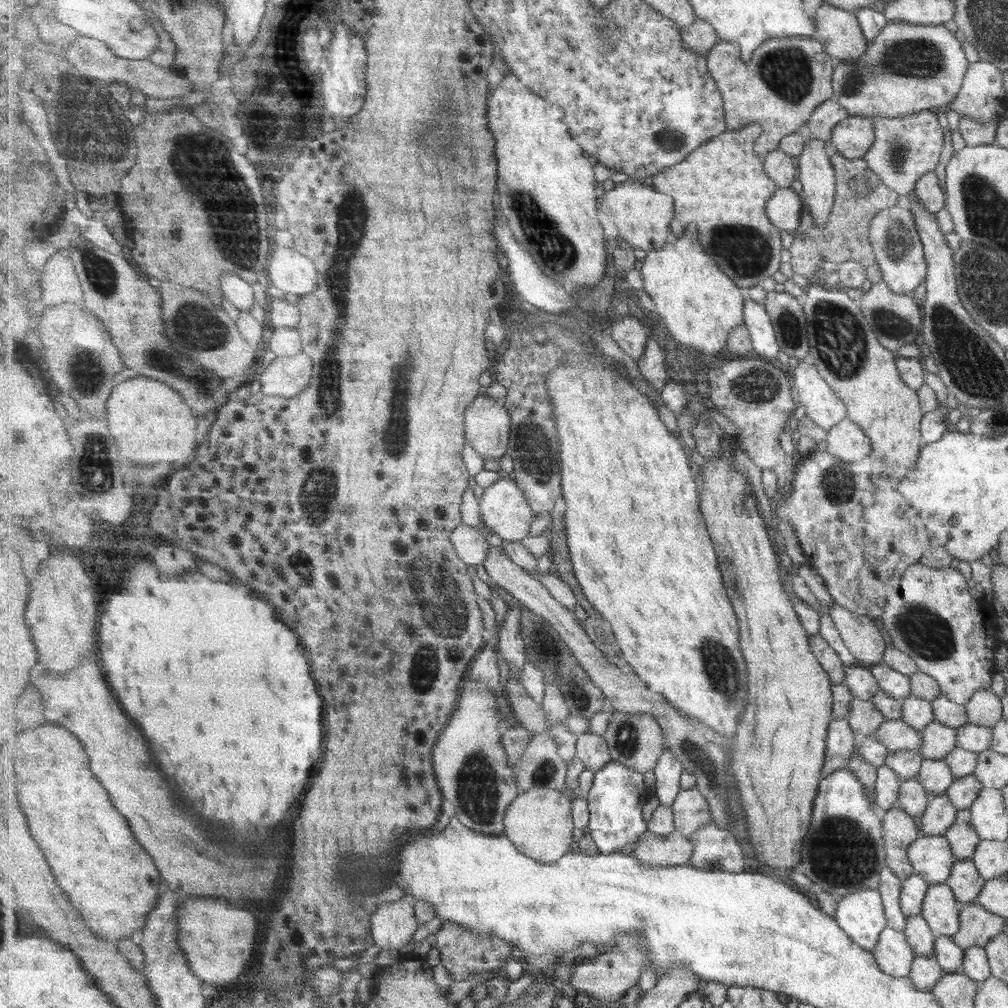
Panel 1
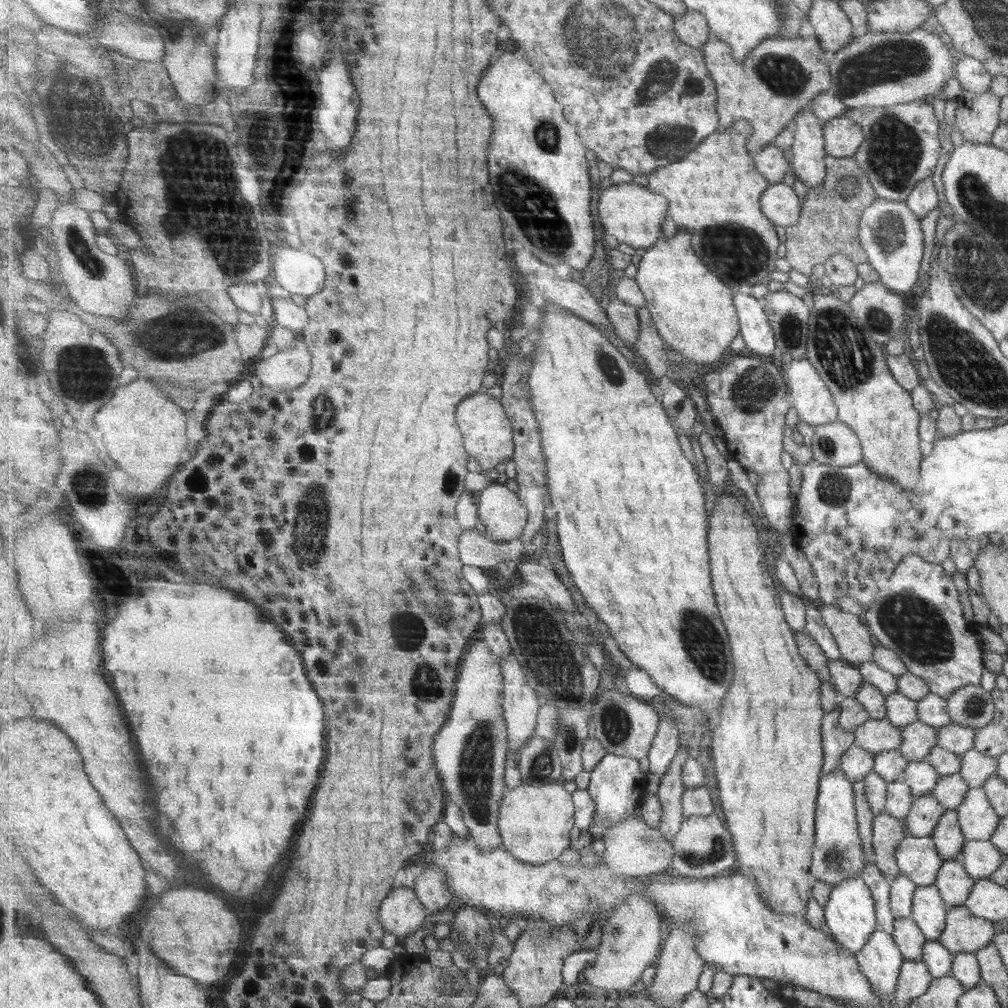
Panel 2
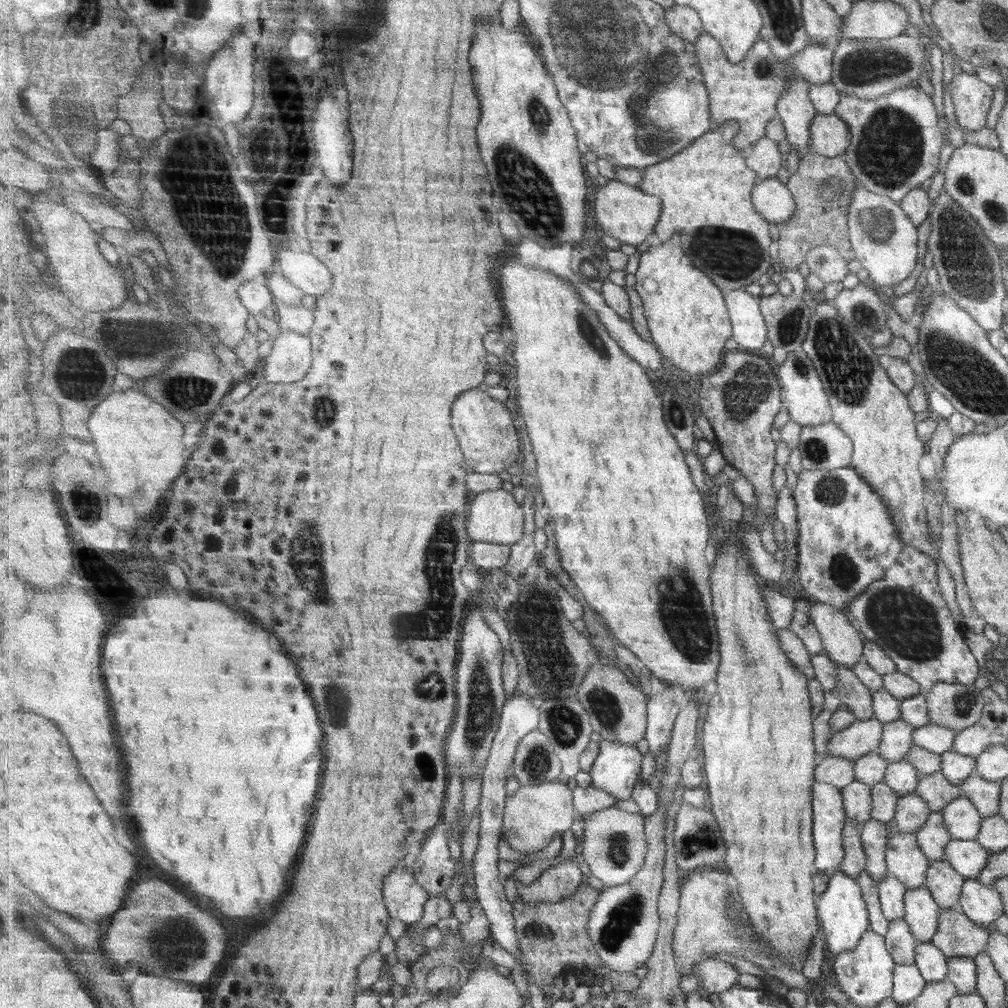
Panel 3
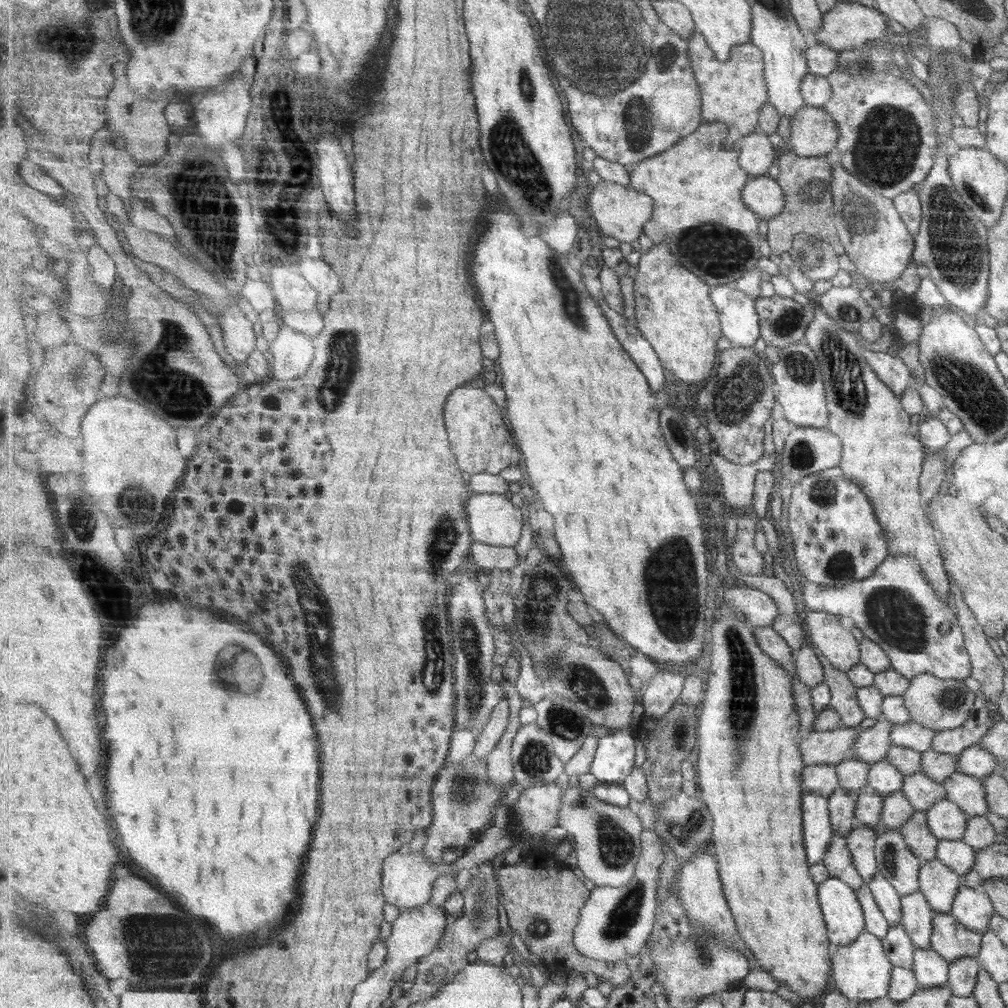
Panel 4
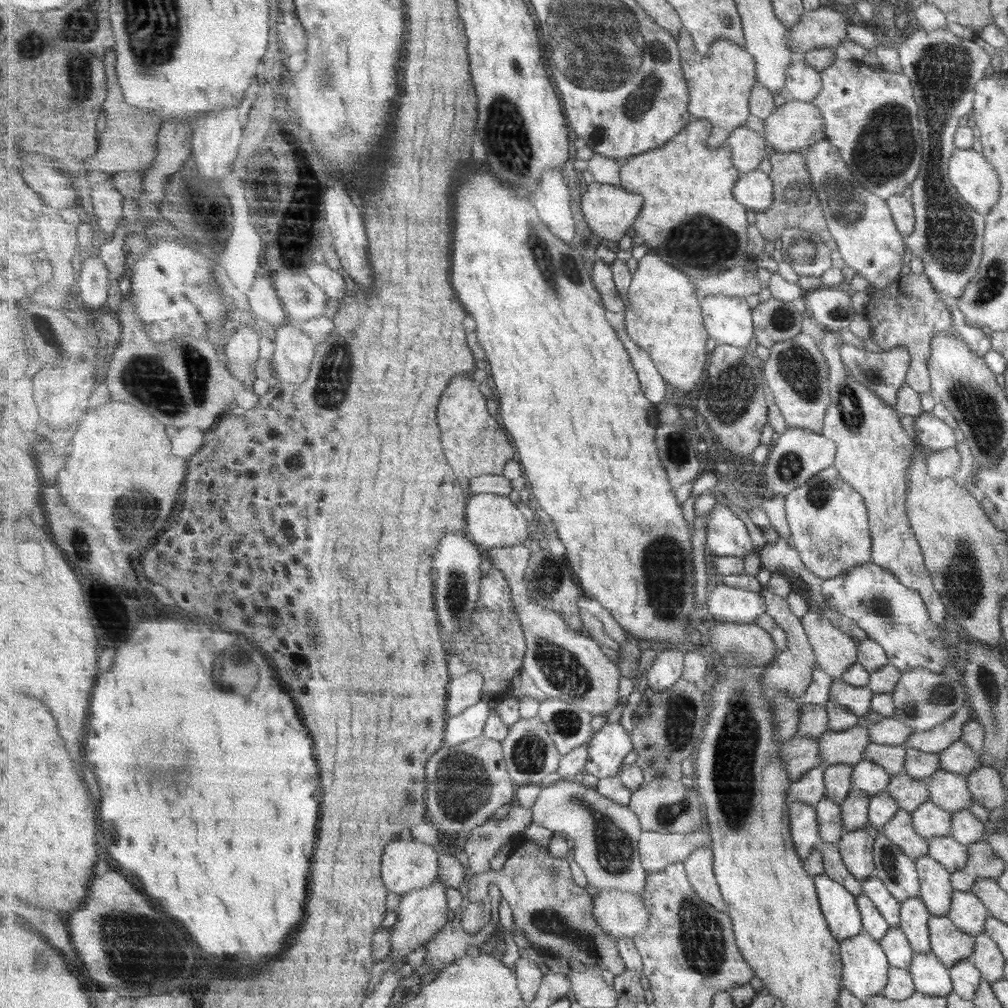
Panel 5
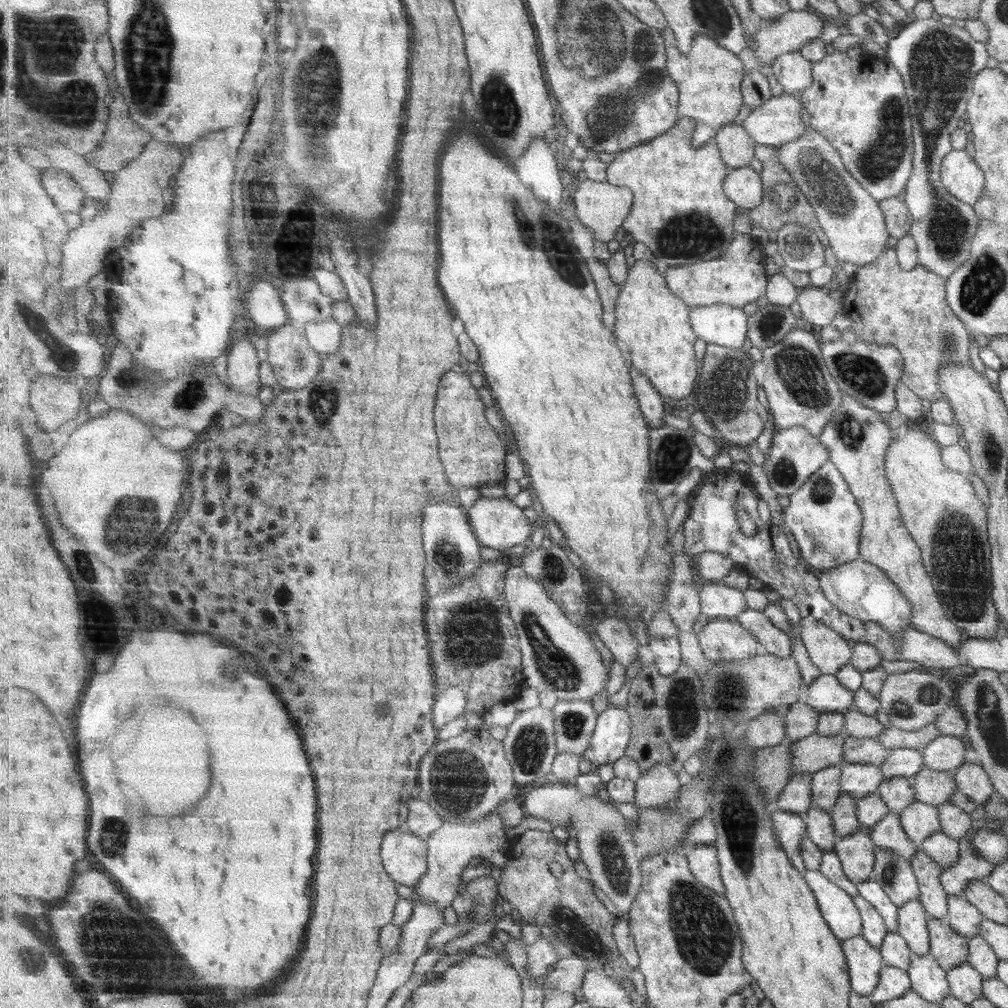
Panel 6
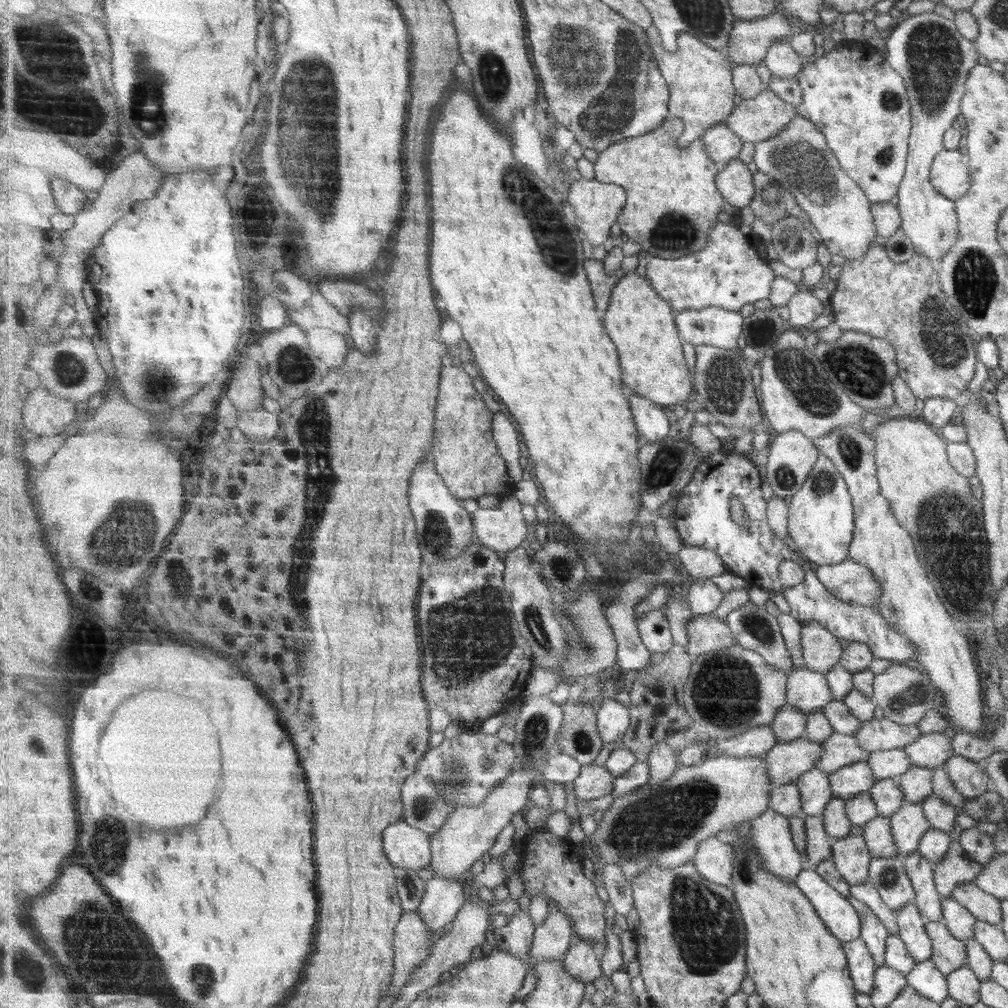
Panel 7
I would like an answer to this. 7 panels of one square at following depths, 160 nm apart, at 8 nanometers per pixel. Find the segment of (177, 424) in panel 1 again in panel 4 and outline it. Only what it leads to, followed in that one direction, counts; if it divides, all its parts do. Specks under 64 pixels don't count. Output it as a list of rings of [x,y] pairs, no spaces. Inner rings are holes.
[[[115,396],[91,406],[83,420],[83,438],[85,490],[95,498],[109,520],[131,528],[135,536],[155,530],[189,461],[179,450],[176,428],[135,400]]]

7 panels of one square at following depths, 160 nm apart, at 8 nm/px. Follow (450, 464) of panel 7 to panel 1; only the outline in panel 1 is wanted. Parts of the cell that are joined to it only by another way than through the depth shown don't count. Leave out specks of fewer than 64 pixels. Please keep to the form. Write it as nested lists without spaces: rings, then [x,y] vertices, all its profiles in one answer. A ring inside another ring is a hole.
[[[481,394],[466,410],[466,440],[484,462],[497,462],[510,449],[511,422],[505,404]]]

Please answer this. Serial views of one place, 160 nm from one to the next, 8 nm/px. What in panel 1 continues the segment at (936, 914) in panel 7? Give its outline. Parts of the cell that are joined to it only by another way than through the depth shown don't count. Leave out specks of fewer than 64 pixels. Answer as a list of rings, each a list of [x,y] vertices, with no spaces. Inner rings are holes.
[[[969,860],[955,861],[951,865],[949,877],[943,884],[951,889],[953,900],[957,904],[974,903],[975,897],[983,886],[983,880],[977,876],[975,866]]]

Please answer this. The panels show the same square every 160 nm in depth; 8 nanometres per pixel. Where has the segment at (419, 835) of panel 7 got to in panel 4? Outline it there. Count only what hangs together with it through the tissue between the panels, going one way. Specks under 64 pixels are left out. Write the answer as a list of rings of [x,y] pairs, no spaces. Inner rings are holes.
[[[398,851],[391,856],[387,856],[385,864],[383,864],[383,881],[382,891],[386,897],[386,902],[394,905],[399,910],[415,909],[423,907],[429,903],[434,891],[434,884],[443,874],[446,874],[447,867],[442,863],[435,863],[427,856],[412,852]]]

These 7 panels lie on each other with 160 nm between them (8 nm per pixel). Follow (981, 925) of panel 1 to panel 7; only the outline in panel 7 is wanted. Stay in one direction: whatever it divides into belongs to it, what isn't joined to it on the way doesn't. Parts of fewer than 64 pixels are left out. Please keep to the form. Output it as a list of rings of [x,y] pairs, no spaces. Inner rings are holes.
[[[924,919],[923,928],[931,943],[929,959],[943,977],[965,965],[964,944],[951,936],[944,924]]]

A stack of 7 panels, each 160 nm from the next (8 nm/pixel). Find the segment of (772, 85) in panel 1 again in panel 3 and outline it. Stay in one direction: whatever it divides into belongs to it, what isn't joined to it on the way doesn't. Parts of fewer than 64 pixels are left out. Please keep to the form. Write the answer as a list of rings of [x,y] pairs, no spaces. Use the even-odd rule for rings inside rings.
[[[704,32],[696,42],[698,57],[706,87],[710,92],[710,111],[715,125],[735,121],[740,124],[739,134],[734,138],[735,148],[748,156],[758,140],[766,136],[767,125],[778,115],[778,102],[790,86],[790,70],[772,51],[763,38],[751,47],[748,55],[739,63],[732,63],[722,44]],[[817,43],[808,44],[792,56],[792,68],[809,86],[825,84],[832,70],[831,49]]]

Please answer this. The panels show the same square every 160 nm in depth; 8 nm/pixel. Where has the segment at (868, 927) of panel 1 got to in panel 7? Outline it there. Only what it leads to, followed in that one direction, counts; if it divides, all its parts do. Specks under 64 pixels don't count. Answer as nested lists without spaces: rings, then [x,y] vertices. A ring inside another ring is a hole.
[[[801,870],[795,885],[822,919],[823,924],[842,943],[857,939],[860,935],[860,922],[850,902],[839,896],[821,876],[813,870]]]

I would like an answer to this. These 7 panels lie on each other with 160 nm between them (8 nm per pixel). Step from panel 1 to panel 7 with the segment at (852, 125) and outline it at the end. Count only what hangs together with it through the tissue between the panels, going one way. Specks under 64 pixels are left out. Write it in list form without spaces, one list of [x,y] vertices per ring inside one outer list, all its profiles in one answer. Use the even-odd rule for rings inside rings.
[[[771,89],[755,98],[742,99],[733,109],[725,124],[738,133],[745,144],[765,142],[795,120],[796,108]]]

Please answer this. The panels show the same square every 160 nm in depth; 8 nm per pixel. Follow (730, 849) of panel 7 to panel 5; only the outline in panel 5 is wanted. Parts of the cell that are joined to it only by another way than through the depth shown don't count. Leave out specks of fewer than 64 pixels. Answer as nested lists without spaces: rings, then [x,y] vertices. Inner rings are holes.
[[[711,846],[697,848],[684,862],[686,872],[695,892],[703,901],[721,912],[727,913],[727,904],[722,896],[714,870],[714,852]]]

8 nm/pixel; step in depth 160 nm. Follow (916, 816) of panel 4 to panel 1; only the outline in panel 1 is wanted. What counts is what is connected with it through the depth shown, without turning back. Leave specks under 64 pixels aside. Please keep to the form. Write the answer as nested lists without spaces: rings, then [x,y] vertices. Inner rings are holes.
[[[967,809],[956,810],[953,824],[943,834],[955,861],[970,860],[975,845],[979,843],[969,820],[970,812]]]

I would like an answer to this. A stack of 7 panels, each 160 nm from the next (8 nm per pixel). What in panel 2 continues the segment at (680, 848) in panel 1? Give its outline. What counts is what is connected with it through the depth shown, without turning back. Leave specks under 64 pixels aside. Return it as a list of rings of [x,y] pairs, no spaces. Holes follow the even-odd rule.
[[[635,814],[612,826],[602,841],[605,852],[601,862],[605,862],[616,877],[637,879],[657,875],[663,873],[669,866],[672,867],[675,859],[675,847],[672,842],[669,842],[659,829],[649,826],[643,818],[635,818]]]

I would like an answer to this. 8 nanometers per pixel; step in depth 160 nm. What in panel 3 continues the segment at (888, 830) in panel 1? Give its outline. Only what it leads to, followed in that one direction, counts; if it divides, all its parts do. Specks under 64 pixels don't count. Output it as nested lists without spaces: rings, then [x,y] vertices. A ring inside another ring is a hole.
[[[871,818],[859,827],[859,844],[865,855],[863,871],[867,872],[867,876],[877,884],[885,876],[883,849],[885,849],[888,832],[883,823]]]

